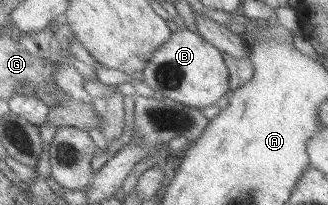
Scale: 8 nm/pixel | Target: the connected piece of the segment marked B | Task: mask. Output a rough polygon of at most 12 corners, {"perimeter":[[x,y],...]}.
{"perimeter":[[185,27],[146,62],[153,95],[192,109],[230,92],[219,49]]}

